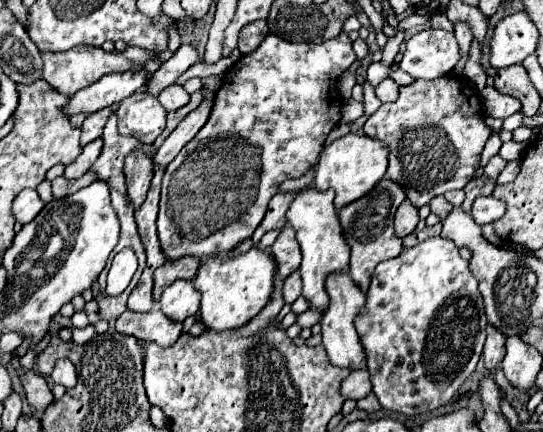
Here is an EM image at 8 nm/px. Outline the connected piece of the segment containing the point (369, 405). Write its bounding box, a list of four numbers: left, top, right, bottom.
[357,394,381,412]

